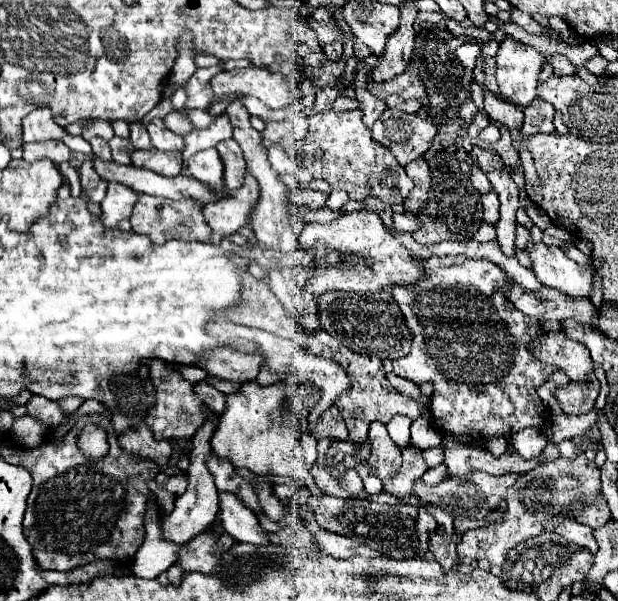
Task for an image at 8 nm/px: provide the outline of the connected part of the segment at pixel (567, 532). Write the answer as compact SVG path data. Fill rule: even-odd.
M564 517L564 523L556 529L556 533L560 533L566 541L572 541L572 543L582 545L584 549L592 551L592 555L594 555L596 549L598 549L596 541L594 541L594 537L592 537L592 529L590 529L588 525L584 525L584 523L576 521L576 519Z

